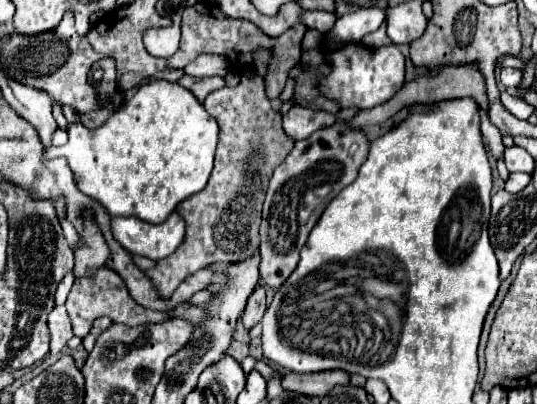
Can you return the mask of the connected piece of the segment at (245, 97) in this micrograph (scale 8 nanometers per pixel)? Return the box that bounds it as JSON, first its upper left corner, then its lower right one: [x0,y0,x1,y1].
[144,72,294,300]

